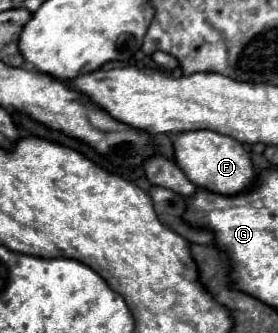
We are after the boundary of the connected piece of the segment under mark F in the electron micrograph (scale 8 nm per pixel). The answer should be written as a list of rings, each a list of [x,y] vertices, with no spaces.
[[[207,129],[181,133],[175,139],[175,157],[177,157],[177,165],[189,177],[189,181],[211,193],[237,195],[237,193],[253,189],[257,185],[257,171],[253,167],[249,153],[243,149],[243,145],[239,141],[235,141],[227,135],[207,131]]]

